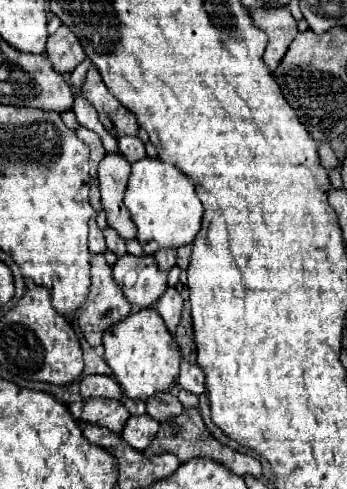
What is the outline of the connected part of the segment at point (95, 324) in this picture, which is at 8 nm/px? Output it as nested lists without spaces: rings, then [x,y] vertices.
[[[92,256],[92,286],[90,296],[78,310],[78,324],[84,338],[92,348],[102,344],[104,332],[122,322],[130,314],[132,306],[124,300],[124,294],[116,280],[112,278],[112,268],[106,264],[104,256]]]

